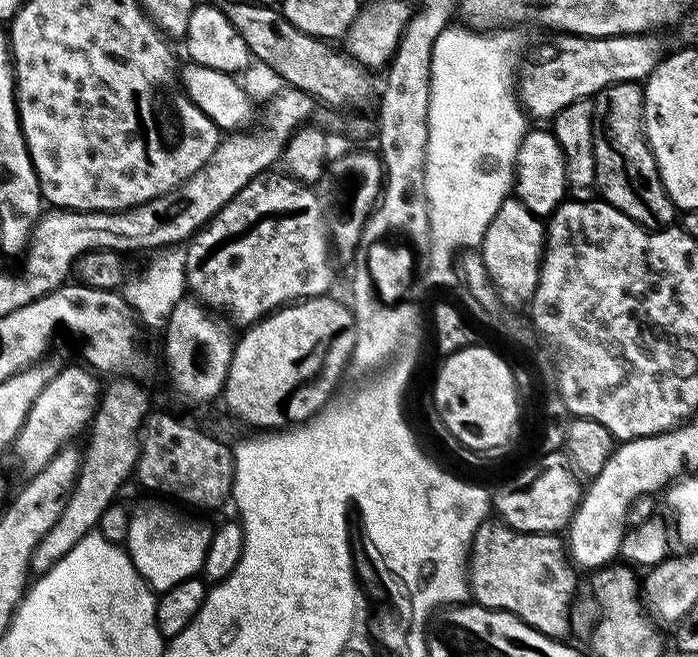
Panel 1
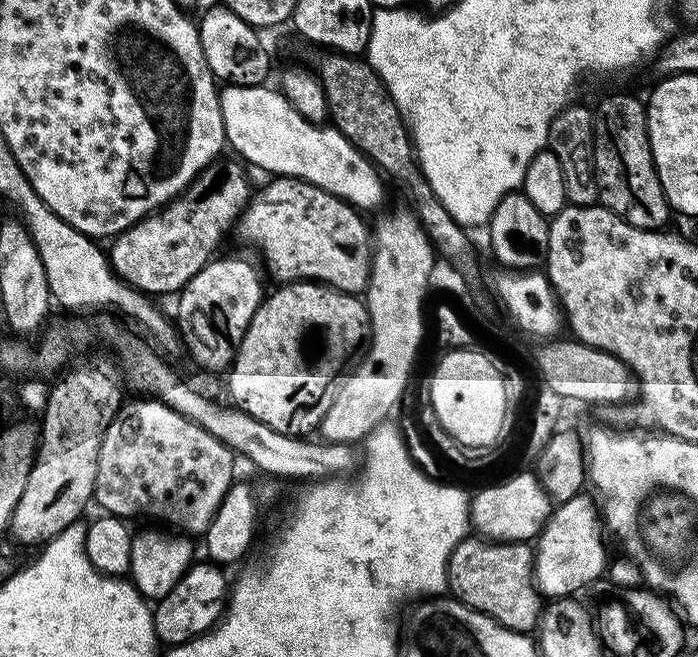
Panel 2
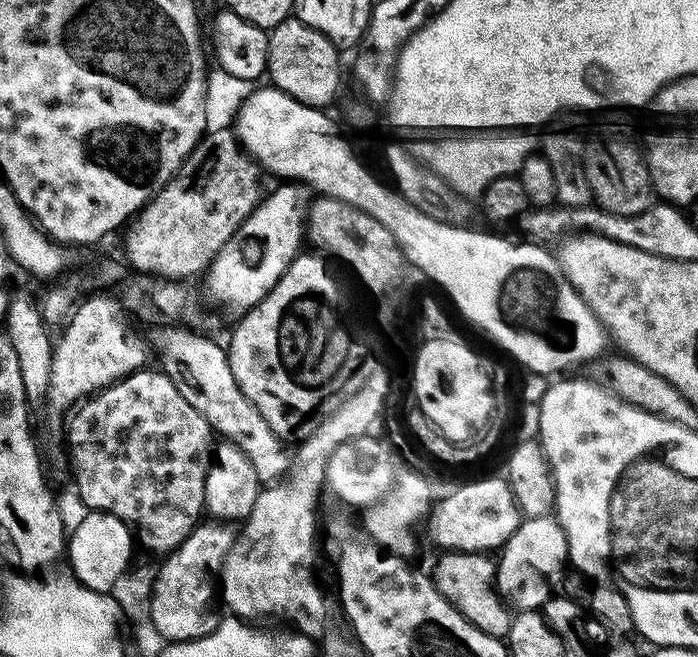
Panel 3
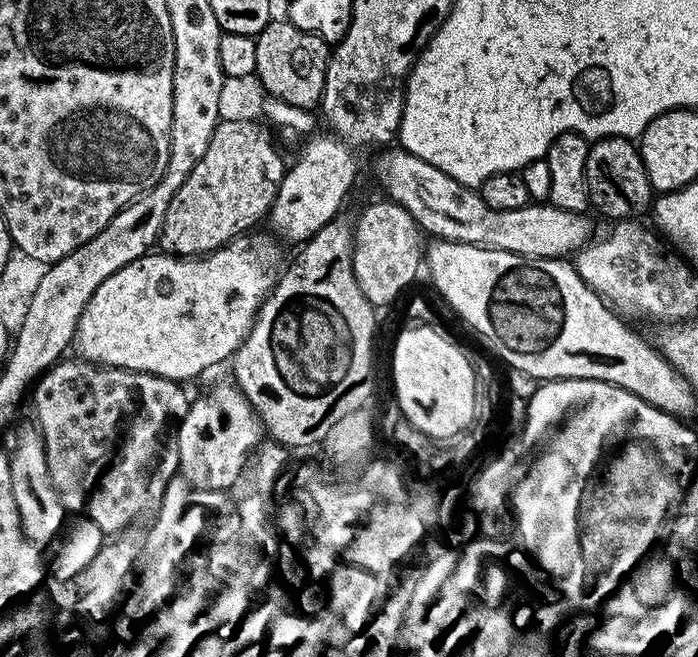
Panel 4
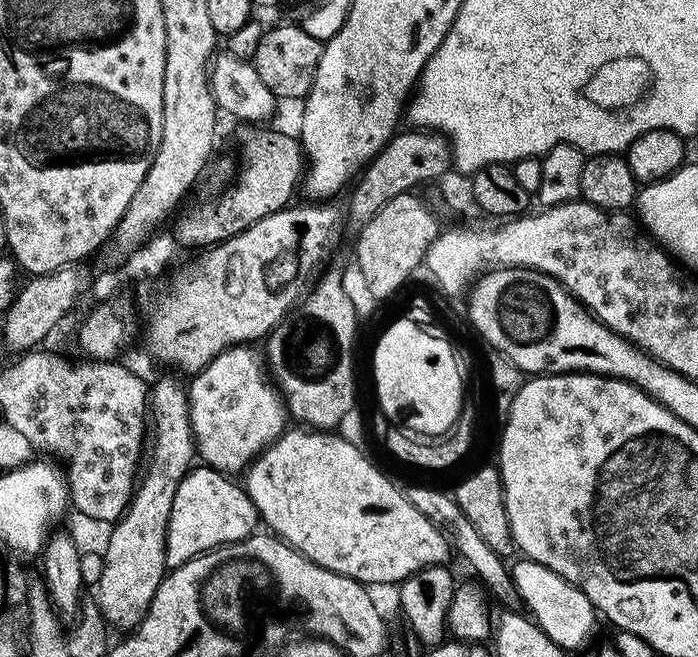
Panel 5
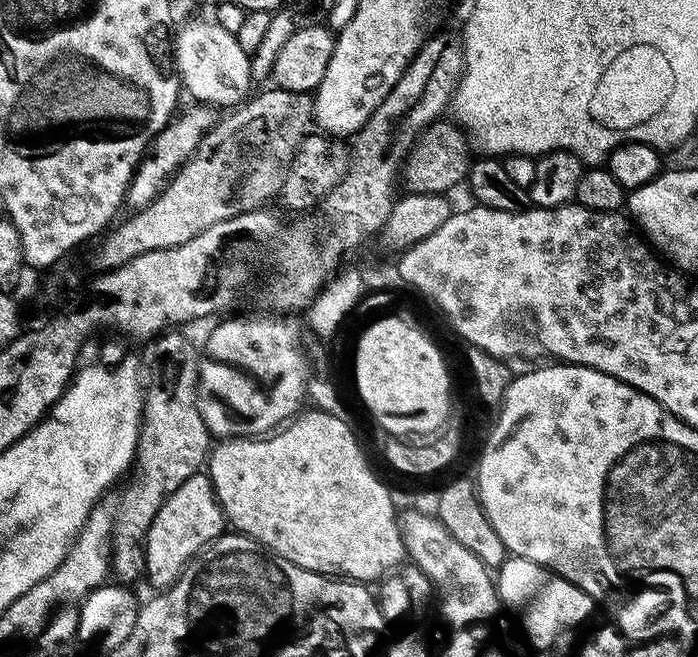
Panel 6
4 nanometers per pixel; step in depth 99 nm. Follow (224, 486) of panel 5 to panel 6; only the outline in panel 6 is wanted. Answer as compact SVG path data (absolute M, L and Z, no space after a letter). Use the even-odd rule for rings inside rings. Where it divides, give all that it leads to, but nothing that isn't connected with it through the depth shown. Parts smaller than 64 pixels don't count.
M195 474L184 481L177 483L168 492L161 502L161 506L147 529L147 537L143 541L144 569L150 580L165 580L169 586L175 584L176 577L180 575L185 564L196 555L197 552L209 547L213 542L219 541L226 528L226 517L216 500L216 495L209 483L207 475Z

